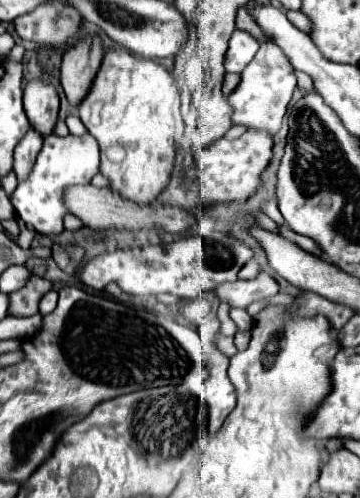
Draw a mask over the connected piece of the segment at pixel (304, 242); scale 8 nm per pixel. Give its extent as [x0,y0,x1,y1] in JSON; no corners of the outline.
[279,226,322,256]

